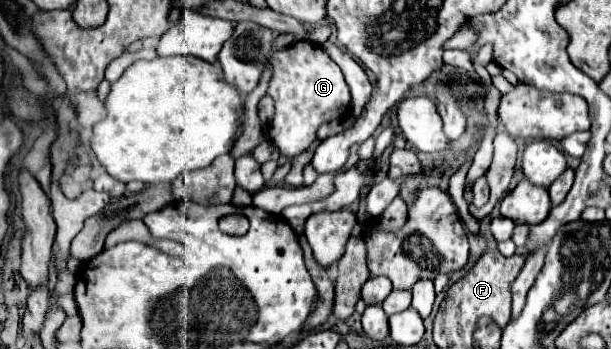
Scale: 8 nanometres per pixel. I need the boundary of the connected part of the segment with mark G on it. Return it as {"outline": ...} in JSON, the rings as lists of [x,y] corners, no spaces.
{"outline":[[[296,42],[276,54],[272,52],[270,64],[274,72],[268,84],[268,96],[274,100],[276,114],[272,128],[268,128],[268,138],[284,156],[298,156],[316,140],[316,130],[324,122],[346,116],[350,90],[340,66],[336,66],[336,62],[312,42]]]}

